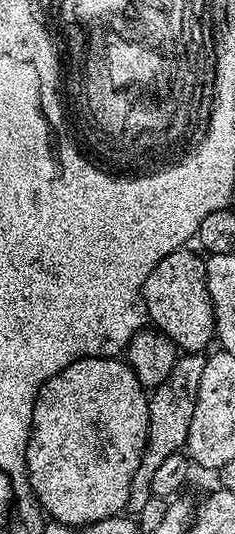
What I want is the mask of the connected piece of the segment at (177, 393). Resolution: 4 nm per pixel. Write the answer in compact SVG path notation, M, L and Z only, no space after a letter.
M200 354L177 355L174 370L166 374L166 382L162 382L157 388L151 389L148 409L150 410L150 426L148 427L148 441L146 450L142 454L142 462L138 466L136 481L132 483L132 493L128 499L127 511L139 514L142 506L153 499L152 483L158 466L166 462L168 456L177 455L187 445L190 434L190 418L194 418L194 406L196 405L196 391L202 383L202 370L205 357Z

